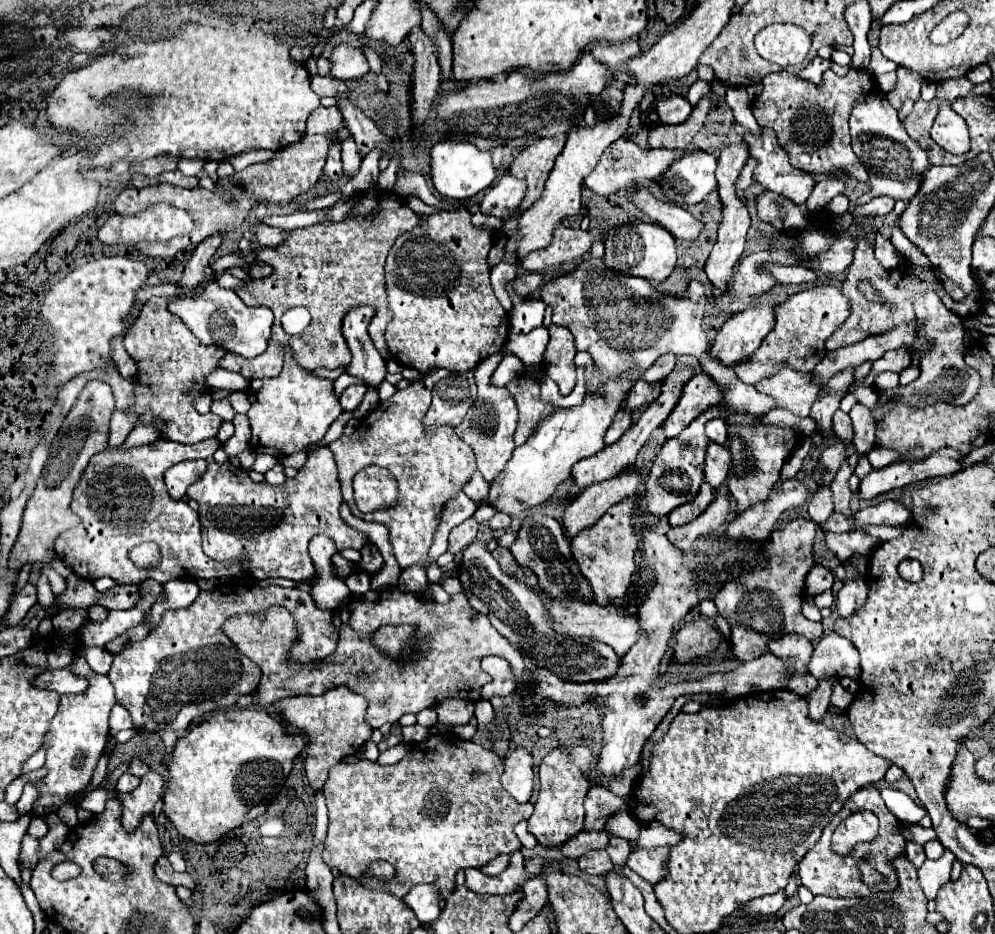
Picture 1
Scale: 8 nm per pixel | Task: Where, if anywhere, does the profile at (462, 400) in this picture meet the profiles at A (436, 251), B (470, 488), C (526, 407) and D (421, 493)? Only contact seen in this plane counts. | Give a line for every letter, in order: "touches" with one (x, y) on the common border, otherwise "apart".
A: touches (437, 367)
B: apart
C: apart
D: touches (428, 409)

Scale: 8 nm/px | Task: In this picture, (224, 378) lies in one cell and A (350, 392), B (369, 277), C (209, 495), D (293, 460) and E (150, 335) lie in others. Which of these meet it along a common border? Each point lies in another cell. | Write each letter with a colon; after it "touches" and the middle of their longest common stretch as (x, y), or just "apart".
A: apart
B: touches (235, 372)
C: apart
D: apart
E: touches (206, 376)

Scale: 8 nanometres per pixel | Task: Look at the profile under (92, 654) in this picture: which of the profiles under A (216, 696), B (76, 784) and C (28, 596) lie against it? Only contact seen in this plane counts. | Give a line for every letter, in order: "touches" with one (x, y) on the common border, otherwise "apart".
A: touches (111, 665)
B: touches (89, 665)
C: apart

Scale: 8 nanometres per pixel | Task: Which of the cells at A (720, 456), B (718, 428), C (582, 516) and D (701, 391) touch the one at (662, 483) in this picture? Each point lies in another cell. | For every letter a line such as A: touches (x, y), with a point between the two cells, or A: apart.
A: touches (704, 461)
B: touches (705, 428)
C: touches (642, 486)
D: touches (693, 419)

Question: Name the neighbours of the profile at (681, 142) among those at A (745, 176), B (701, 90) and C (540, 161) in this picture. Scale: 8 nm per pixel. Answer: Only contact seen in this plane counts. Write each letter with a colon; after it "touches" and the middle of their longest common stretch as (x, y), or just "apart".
A: apart
B: touches (700, 99)
C: apart

